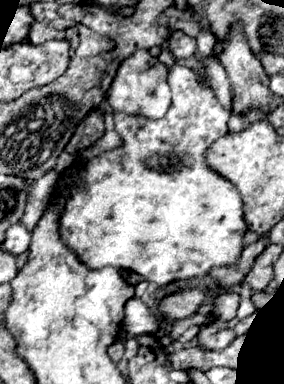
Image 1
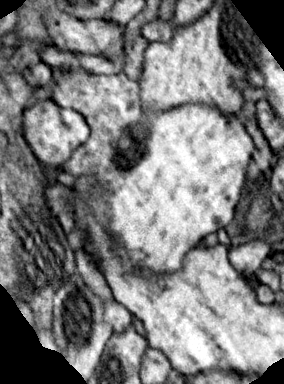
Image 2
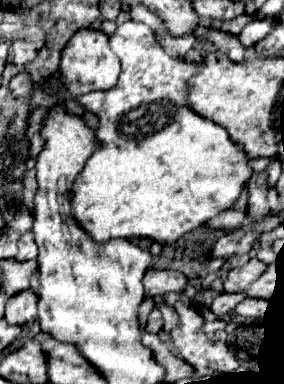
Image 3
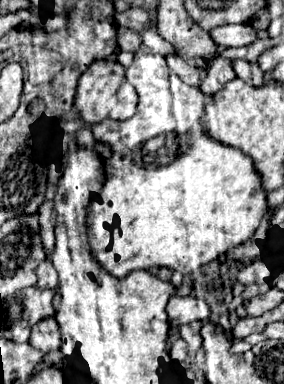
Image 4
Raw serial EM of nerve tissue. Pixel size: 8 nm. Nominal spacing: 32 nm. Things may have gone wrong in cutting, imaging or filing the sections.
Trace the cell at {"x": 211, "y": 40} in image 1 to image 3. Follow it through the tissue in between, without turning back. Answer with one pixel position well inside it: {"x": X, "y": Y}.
{"x": 140, "y": 13}

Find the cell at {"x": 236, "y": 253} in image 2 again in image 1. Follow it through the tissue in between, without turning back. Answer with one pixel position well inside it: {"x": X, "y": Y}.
{"x": 139, "y": 319}

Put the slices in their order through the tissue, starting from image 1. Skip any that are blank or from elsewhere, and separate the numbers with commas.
1, 2, 4, 3

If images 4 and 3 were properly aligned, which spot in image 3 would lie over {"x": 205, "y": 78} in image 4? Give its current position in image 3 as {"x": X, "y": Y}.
{"x": 186, "y": 51}

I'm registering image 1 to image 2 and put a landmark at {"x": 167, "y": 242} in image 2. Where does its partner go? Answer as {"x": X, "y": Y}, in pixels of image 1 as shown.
{"x": 109, "y": 241}

